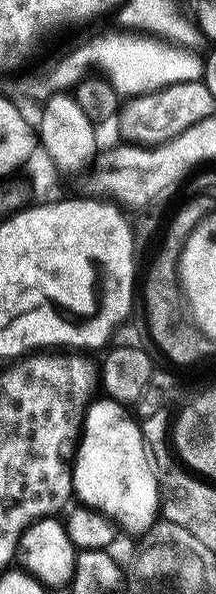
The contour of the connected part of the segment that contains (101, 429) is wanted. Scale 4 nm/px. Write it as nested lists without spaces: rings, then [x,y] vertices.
[[[109,397],[95,398],[86,410],[82,438],[78,441],[78,450],[74,457],[74,495],[81,506],[99,511],[121,530],[123,527],[128,534],[141,537],[154,526],[160,515],[158,478],[154,476],[154,464],[146,449],[139,420],[134,420],[126,411],[129,410],[123,404]]]

